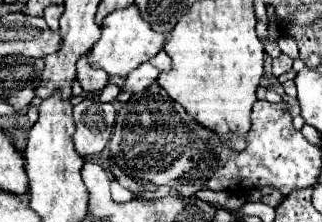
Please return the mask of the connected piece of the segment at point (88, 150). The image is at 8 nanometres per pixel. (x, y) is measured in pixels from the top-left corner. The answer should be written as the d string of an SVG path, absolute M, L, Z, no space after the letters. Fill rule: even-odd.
M81 101L73 109L77 131L73 135L75 151L81 157L99 155L109 143L115 125L115 107L111 103Z

